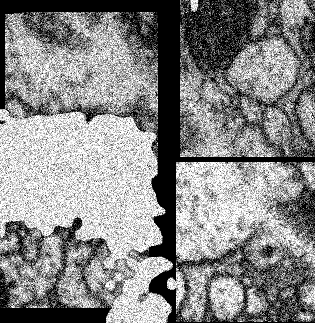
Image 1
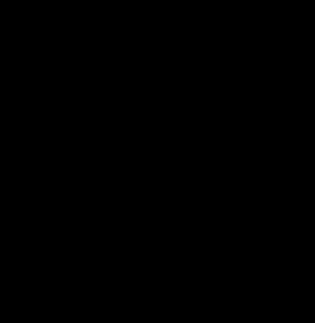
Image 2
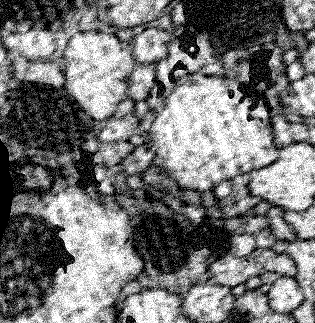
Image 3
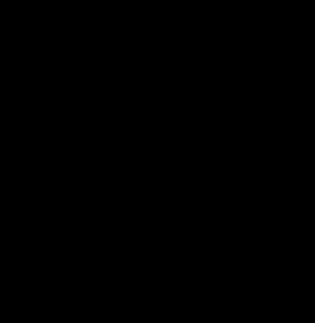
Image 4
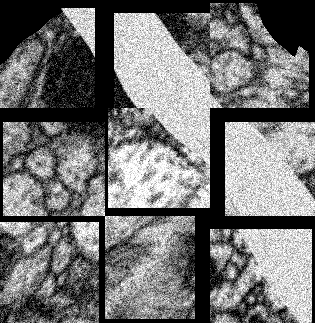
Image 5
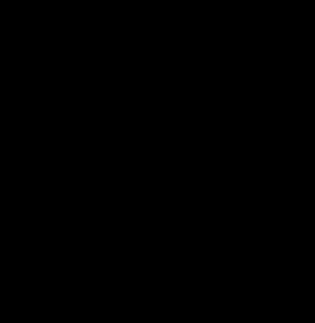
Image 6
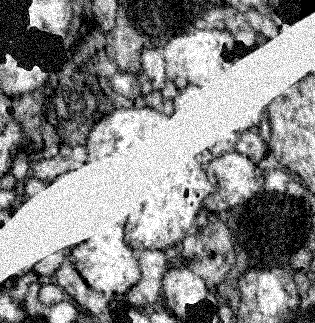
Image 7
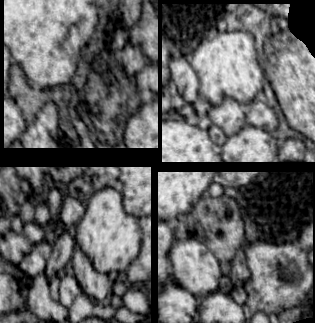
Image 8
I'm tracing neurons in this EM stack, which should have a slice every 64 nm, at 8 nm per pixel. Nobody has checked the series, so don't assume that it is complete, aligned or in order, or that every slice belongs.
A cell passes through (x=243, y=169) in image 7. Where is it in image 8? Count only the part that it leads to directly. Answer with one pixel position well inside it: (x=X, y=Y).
(x=252, y=148)

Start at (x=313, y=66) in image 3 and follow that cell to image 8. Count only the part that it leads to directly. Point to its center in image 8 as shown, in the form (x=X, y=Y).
(x=218, y=308)

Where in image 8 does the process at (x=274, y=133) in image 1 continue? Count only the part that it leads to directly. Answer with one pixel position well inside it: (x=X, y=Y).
(x=258, y=114)

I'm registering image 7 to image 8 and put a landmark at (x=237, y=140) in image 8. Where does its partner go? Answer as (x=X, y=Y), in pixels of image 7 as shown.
(x=222, y=164)

